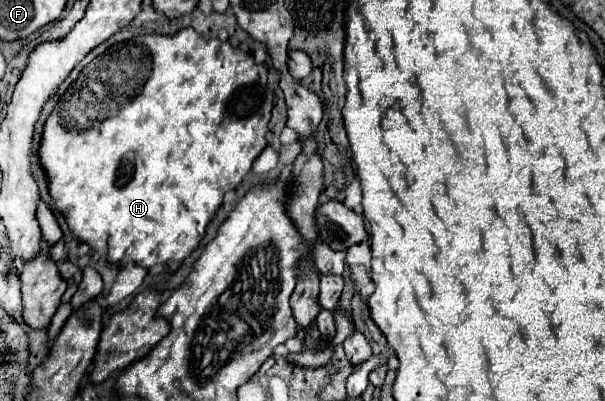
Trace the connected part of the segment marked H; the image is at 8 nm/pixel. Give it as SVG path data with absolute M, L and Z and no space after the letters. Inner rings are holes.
M183 28L175 36L159 36L159 34L145 34L131 38L127 42L119 42L111 46L105 54L97 56L93 62L89 62L73 82L73 86L67 88L67 92L59 98L57 106L49 114L43 126L41 144L37 150L39 166L47 178L49 196L55 204L55 208L65 216L71 234L81 242L113 264L127 264L133 262L143 268L151 268L155 264L165 264L169 272L175 272L179 264L191 254L191 250L199 244L199 240L205 234L205 226L221 206L221 198L225 192L237 188L237 184L243 180L243 176L251 170L253 160L261 154L265 148L265 134L267 124L271 120L273 110L273 94L267 88L267 66L255 64L251 54L245 54L237 48L233 48L229 42L221 42L217 38L205 40L197 36L193 28ZM127 154L133 156L133 160L127 158Z

